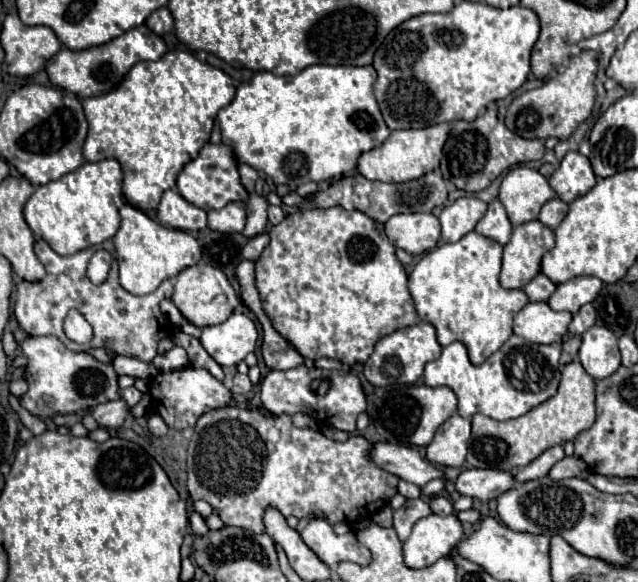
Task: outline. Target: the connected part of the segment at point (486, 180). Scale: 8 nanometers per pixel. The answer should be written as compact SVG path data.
M490 103L486 113L474 121L452 121L452 129L444 145L444 155L450 169L450 181L458 189L464 189L468 193L478 193L486 189L506 169L518 163L542 159L544 145L536 139L522 139L516 133L508 131L505 123L502 123L498 117L496 103Z

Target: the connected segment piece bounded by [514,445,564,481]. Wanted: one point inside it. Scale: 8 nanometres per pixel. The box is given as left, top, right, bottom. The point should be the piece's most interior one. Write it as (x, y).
(539, 467)

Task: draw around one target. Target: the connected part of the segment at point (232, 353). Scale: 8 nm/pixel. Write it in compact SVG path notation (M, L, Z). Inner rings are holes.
M232 313L224 323L204 327L200 335L200 343L208 355L222 367L238 365L248 353L256 349L256 341L256 325L244 313Z

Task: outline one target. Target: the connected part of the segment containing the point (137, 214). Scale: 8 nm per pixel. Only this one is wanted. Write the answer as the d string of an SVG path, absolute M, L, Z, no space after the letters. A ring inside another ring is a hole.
M132 205L120 209L122 225L118 229L118 265L120 265L120 285L132 295L152 293L164 279L178 275L182 269L192 267L200 261L198 241L180 229L164 227L162 223L150 219L146 213Z

